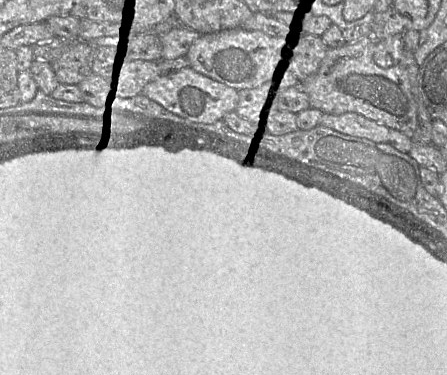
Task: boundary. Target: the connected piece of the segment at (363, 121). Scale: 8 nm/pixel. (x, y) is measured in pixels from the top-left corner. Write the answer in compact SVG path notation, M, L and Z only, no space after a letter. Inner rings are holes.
M345 112L342 114L324 113L321 117L320 125L345 134L365 137L375 142L389 141L390 128L356 112Z

